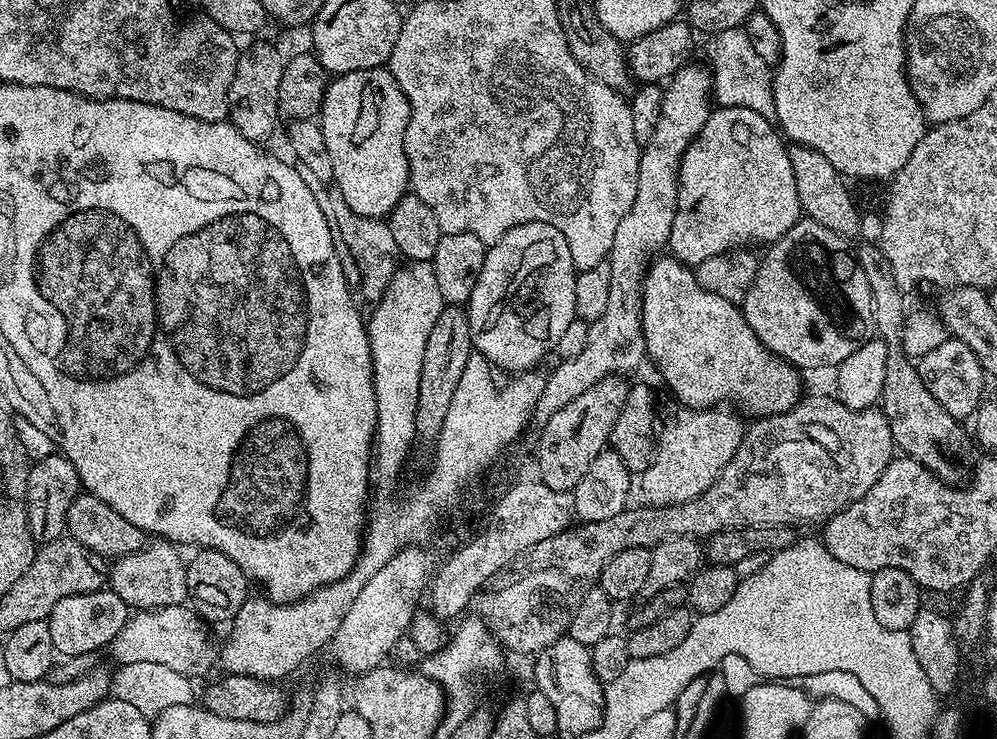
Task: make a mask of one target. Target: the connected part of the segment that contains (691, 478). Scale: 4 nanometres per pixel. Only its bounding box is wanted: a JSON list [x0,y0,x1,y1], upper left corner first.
[638,407,746,508]

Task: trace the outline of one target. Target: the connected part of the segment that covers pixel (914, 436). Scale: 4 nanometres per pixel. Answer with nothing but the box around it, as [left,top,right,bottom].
[880,336,977,485]

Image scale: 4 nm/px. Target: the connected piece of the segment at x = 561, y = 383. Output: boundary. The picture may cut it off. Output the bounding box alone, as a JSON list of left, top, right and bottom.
[534,66,714,422]

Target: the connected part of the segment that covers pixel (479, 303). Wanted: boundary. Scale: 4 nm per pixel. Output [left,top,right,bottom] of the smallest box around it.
[466,220,577,374]

